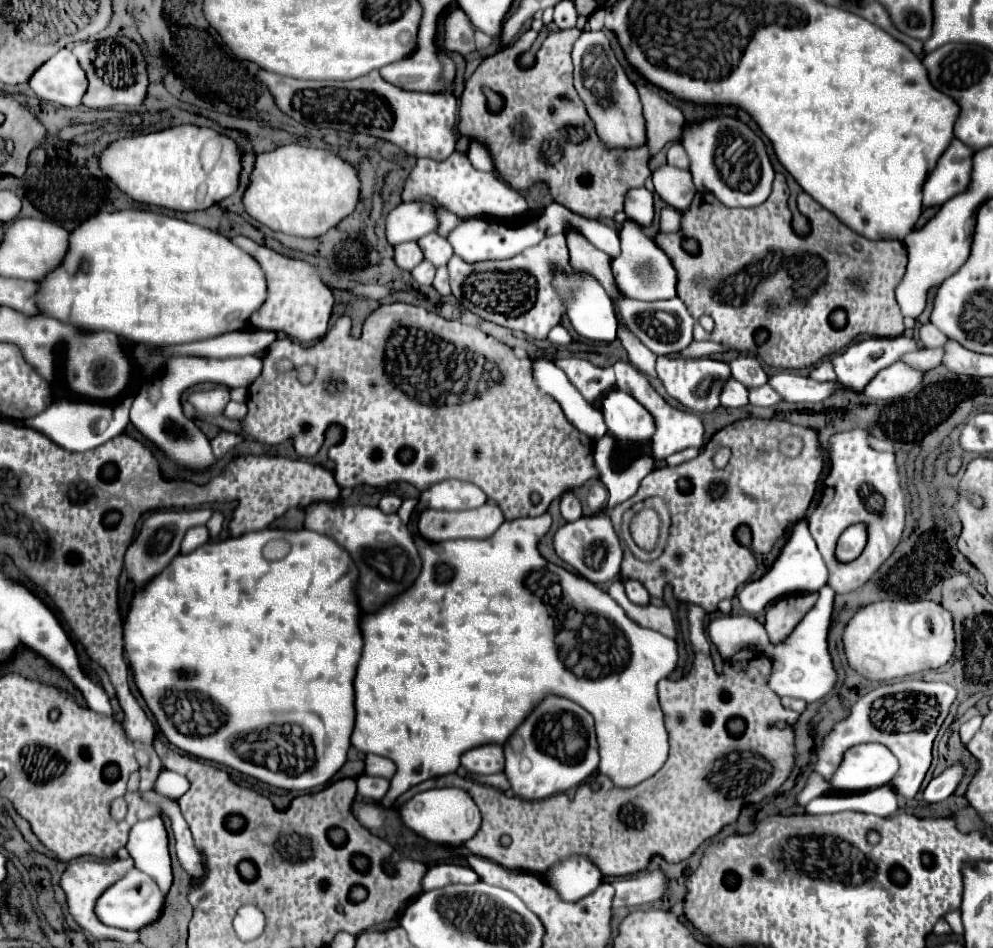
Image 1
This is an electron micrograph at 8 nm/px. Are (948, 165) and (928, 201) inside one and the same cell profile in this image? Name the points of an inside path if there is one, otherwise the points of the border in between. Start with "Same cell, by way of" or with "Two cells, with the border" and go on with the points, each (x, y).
Same cell, by way of (937, 183)

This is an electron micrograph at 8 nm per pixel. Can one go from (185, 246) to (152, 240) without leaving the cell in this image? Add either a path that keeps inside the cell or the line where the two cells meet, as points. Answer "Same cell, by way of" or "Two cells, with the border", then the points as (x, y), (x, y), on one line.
Same cell, by way of (187, 257), (169, 262)

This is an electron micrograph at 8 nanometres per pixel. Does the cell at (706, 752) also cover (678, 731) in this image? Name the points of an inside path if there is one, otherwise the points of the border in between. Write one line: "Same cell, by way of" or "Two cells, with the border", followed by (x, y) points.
Same cell, by way of (692, 744)

